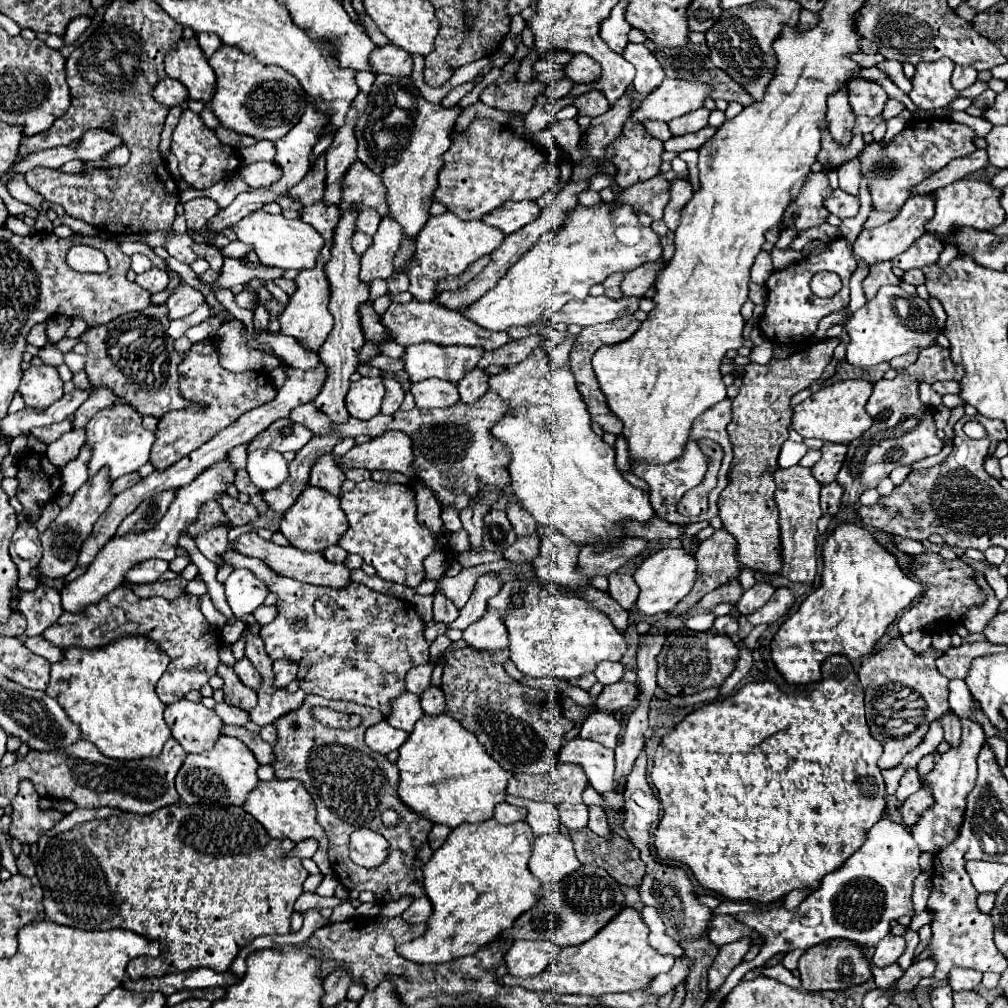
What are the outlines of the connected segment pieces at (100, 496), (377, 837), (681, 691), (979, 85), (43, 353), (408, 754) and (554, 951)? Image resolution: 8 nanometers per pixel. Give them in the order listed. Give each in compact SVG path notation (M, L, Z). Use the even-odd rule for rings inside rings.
M98 472L96 476L92 476L90 480L86 480L86 484L74 494L72 502L60 510L60 514L52 520L52 524L38 536L42 542L42 558L36 564L36 570L40 576L44 578L64 578L66 574L70 574L76 564L78 564L78 554L80 548L84 544L84 540L90 536L96 520L100 518L100 514L108 508L108 504L112 502L112 492L110 492L112 482L104 476L104 472Z
M356 830L350 836L350 858L354 864L364 868L380 866L390 854L390 844L378 832L372 830Z
M678 630L668 634L664 642L664 652L658 660L658 686L670 696L688 696L708 688L718 688L736 668L740 650L726 634L714 632L692 632Z
M977 80L972 86L964 89L963 91L960 91L959 97L974 99L987 89L988 89L988 84L986 82Z
M46 344L42 350L40 350L40 360L44 364L50 364L50 366L60 366L62 364L62 352L56 348L56 344Z
M422 716L398 752L398 798L418 816L434 824L456 828L464 822L482 822L494 816L496 804L506 802L506 786L512 774L504 772L496 760L486 754L476 736L460 728L450 716L438 716L436 720Z
M516 940L508 954L504 956L508 974L526 978L532 974L540 974L546 970L546 966L558 956L560 948L552 942L528 942L528 940Z

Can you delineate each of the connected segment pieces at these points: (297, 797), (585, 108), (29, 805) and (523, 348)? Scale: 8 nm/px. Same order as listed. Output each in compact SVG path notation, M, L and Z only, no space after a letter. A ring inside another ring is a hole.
M270 780L270 782L260 782L250 794L248 794L248 800L244 804L244 810L248 814L252 814L268 832L270 838L276 838L276 840L284 840L284 838L290 838L292 842L302 842L306 838L314 838L318 840L318 850L313 856L313 860L316 862L318 868L322 870L322 874L328 875L330 870L330 864L328 864L328 840L324 836L324 830L322 826L316 822L316 810L314 810L314 804L312 804L312 798L308 796L306 788L302 788L302 784L298 780Z
M596 90L588 92L588 94L580 96L580 98L576 98L574 104L578 108L578 116L590 116L590 118L604 114L610 108L606 96L602 92L596 92Z
M22 780L18 796L12 800L12 824L10 824L10 836L18 838L22 844L34 844L38 838L56 826L64 814L56 810L42 812L38 808L40 796L36 796L36 790L32 784Z
M528 336L522 340L512 340L508 346L496 350L496 352L486 352L480 360L480 368L488 368L490 364L500 364L500 366L510 366L526 360L538 346L544 346L546 350L552 350L556 344L544 336Z

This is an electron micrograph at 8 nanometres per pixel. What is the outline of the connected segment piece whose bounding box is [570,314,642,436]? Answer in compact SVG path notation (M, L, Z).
M628 314L628 316L616 318L614 322L608 322L608 324L596 324L596 326L592 326L592 328L584 328L584 330L580 332L580 336L576 338L576 342L574 342L574 346L572 346L572 352L570 352L570 370L572 370L574 376L576 376L578 390L580 390L582 398L584 398L584 402L586 402L586 406L588 406L588 412L590 412L590 416L592 416L592 422L600 424L606 432L612 432L612 434L616 434L616 436L622 432L622 422L620 422L620 420L610 412L610 408L608 408L606 396L604 396L604 392L600 390L600 384L598 384L596 374L594 374L594 368L592 368L592 356L594 356L594 352L600 350L602 346L612 346L612 344L618 344L618 342L628 340L640 326L642 326L642 322L638 322L632 314Z

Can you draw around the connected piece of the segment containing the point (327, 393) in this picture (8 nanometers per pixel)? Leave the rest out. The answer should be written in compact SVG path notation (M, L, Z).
M340 212L340 220L334 228L334 238L332 238L332 250L330 250L330 260L324 266L326 278L330 282L330 304L328 310L334 316L334 328L324 342L324 348L320 350L320 360L328 364L328 384L324 384L322 392L316 396L314 404L320 412L324 412L332 424L342 424L348 420L348 410L344 406L346 392L350 388L350 376L356 372L356 352L360 350L360 344L364 344L364 332L360 326L360 314L358 308L368 300L368 286L360 284L358 272L360 272L360 256L352 250L350 238L356 230L356 218L358 212Z

